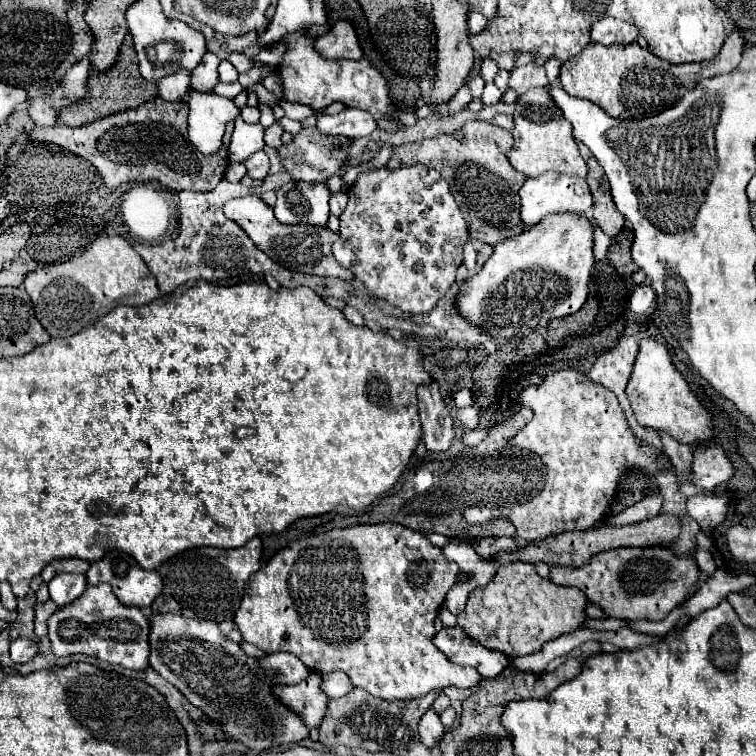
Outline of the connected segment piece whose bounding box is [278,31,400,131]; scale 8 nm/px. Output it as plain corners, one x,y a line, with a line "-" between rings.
292,33
284,37
288,43
288,53
278,69
282,83
284,83
284,99
286,101
298,101
304,105
310,105
316,111
322,111
334,101
342,101
346,107
358,107
364,111
370,111
372,117
376,119
378,127
386,131
396,131
400,129
394,123
388,123
382,119
382,115
388,111
392,105
390,95
388,95
388,85
386,79
380,75
378,69
370,65
370,61
360,59
360,61
326,61
314,51
314,39
306,37
302,33

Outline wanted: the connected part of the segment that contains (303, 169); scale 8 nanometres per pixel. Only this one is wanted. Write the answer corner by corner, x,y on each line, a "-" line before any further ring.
306,127
302,129
290,145
278,147
278,159
282,167
296,179
296,181
308,181
308,183
320,183
328,181
332,175
342,173
342,169
348,163
348,149
352,141
348,137
340,135
324,135
318,131
318,127

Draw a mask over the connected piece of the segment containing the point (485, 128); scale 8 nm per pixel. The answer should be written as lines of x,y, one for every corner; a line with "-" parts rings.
468,121
462,127
462,139
456,139
454,135
442,133
434,139
424,139
418,143
406,143
394,149
392,159
388,161
390,169
398,169
404,165
432,165
450,185
450,193
454,195
456,203
462,209
464,219
468,221
468,229
470,229
470,237
478,239
482,243
488,245
496,245
504,239
510,239
518,233
524,231
522,221
520,221
520,197
518,197
518,189
524,185
526,177
522,173
518,173
506,159
506,153
512,149
512,133
508,129
502,129
494,123
486,123
486,121

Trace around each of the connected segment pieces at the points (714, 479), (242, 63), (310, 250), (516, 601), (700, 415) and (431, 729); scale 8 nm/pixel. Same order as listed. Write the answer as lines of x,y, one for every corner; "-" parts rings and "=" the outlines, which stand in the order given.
720,447
696,449
688,481
702,489
714,489
716,485
732,477
732,465
=
230,53
230,55
228,55
228,61
230,61
238,71
248,71
248,69
254,65
254,61
248,59
244,53
=
246,195
240,199
232,199
224,205
224,215
228,219
234,219
246,235
254,241
254,245
264,251
270,259
274,259
278,265
290,271
310,273
310,275
324,275
324,277
338,277
338,279
352,279
354,275
342,267
332,257
332,243
334,243
334,231
328,227
314,227
314,225
284,225
278,223
278,219
272,213
272,207
266,205
256,195
=
512,563
508,567
502,567
488,585
484,587
476,587
466,603
466,609
458,615
458,625
478,643
482,643
488,649
496,649
506,653
508,657
524,657
524,655
532,655
536,651
540,651
540,647
546,641
552,641
564,633
570,633
574,629
578,629
586,615
584,615
584,607
586,607
586,595
580,589
574,587
562,587
552,583
550,579
544,579
536,573
532,563
=
644,339
640,343
634,369
630,373
630,381
626,387
626,395
630,399
630,405
640,425
646,425
658,431
668,431
676,441
688,443
688,445
712,437
710,413
702,407
702,403
690,391
684,377
672,365
668,349
654,339
=
432,707
422,715
418,723
418,733
420,733
420,743
426,747
434,747
442,739
444,727
442,727
438,713

